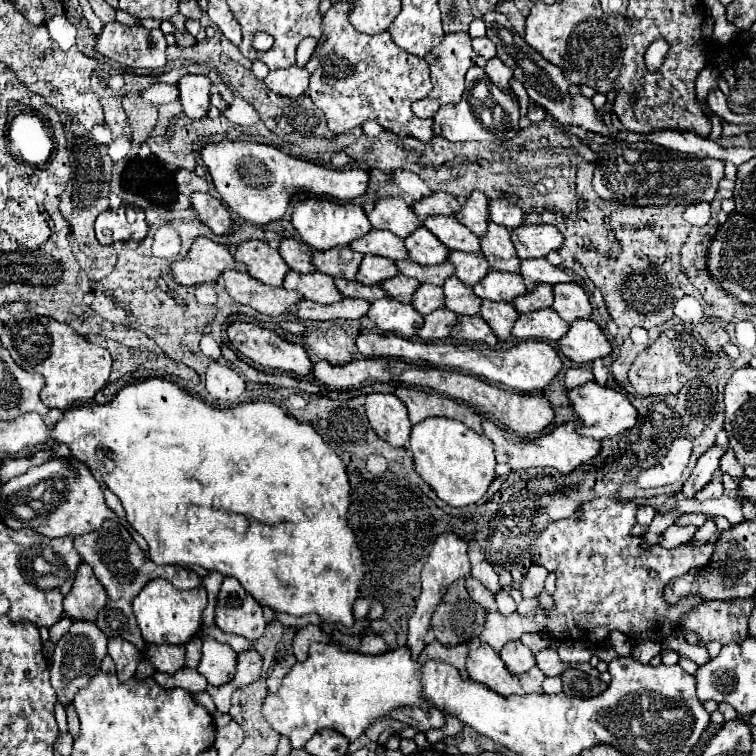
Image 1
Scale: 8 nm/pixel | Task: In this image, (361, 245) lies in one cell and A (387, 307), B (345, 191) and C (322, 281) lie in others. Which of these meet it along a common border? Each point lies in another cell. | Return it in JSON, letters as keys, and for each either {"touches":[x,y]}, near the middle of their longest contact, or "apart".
{"A":"apart","B":"apart","C":"apart"}

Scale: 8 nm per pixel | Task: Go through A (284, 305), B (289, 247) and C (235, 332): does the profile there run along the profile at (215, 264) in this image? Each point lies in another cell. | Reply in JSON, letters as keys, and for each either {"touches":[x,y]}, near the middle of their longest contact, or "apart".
{"A":{"touches":[232,269]},"B":"apart","C":"apart"}

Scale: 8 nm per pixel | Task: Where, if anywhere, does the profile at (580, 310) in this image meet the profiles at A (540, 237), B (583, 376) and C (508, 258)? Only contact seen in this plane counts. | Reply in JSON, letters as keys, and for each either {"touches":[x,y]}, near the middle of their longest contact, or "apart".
{"A":"apart","B":"apart","C":"apart"}

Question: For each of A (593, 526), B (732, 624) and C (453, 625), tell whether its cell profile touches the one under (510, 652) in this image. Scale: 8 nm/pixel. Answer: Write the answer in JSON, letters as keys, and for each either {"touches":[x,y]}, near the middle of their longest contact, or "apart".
{"A":{"touches":[507,642]},"B":"apart","C":"apart"}

